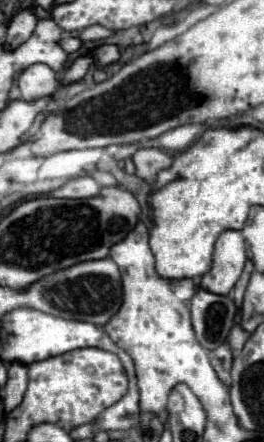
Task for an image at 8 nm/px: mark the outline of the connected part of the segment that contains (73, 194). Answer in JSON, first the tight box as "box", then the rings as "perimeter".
{"box":[51,177,99,199],"perimeter":[[[75,177],[67,181],[63,187],[51,191],[53,197],[67,197],[67,199],[87,199],[99,193],[99,185],[93,177]]]}

